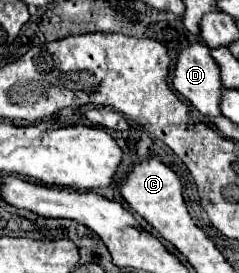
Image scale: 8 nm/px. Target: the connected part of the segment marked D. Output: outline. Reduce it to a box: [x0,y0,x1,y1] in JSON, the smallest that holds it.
[172,41,220,115]

